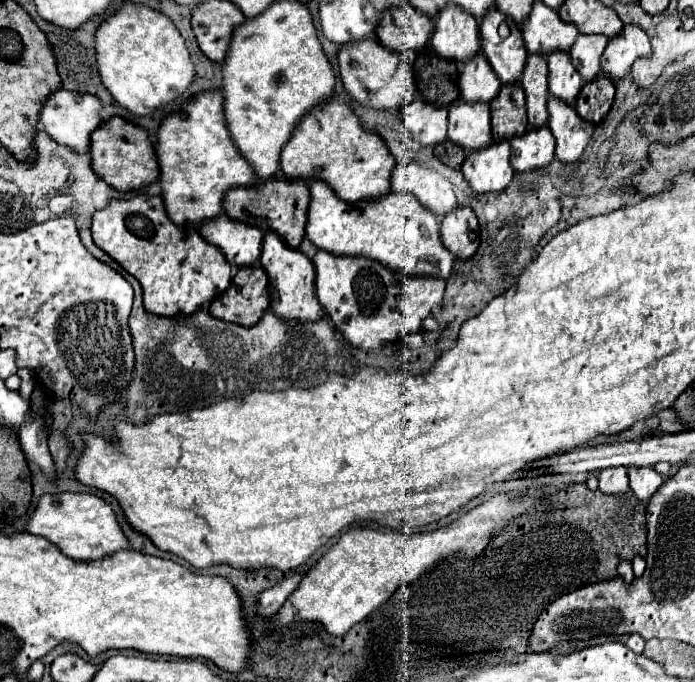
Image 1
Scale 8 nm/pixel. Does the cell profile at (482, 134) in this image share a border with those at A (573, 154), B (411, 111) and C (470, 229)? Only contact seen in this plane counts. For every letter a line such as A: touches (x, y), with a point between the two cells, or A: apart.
A: apart
B: touches (447, 123)
C: apart

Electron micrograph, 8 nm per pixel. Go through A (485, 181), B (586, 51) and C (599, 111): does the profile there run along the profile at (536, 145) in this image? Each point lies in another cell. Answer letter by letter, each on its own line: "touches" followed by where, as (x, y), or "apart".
A: touches (509, 157)
B: apart
C: apart

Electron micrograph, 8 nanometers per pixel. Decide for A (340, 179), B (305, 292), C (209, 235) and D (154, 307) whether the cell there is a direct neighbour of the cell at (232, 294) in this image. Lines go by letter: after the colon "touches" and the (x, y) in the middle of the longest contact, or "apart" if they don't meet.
A: apart
B: touches (267, 284)
C: touches (246, 268)
D: touches (224, 291)

